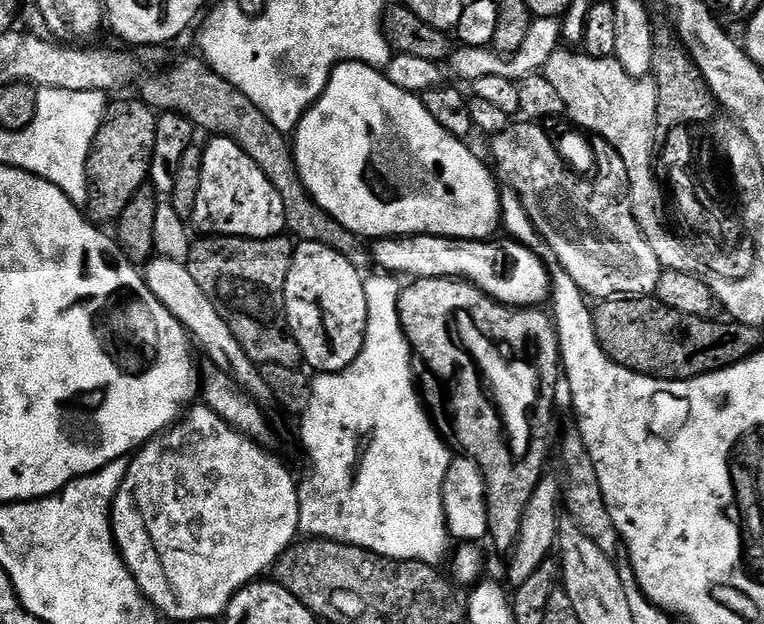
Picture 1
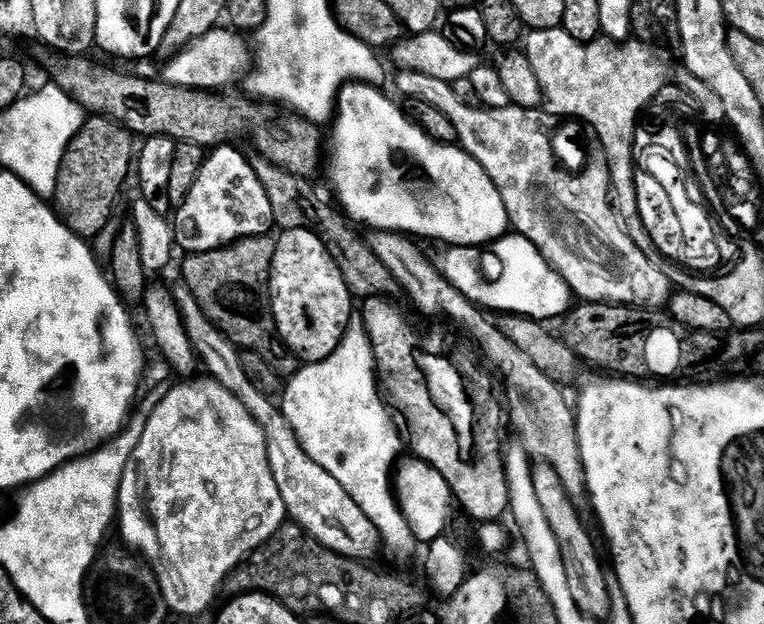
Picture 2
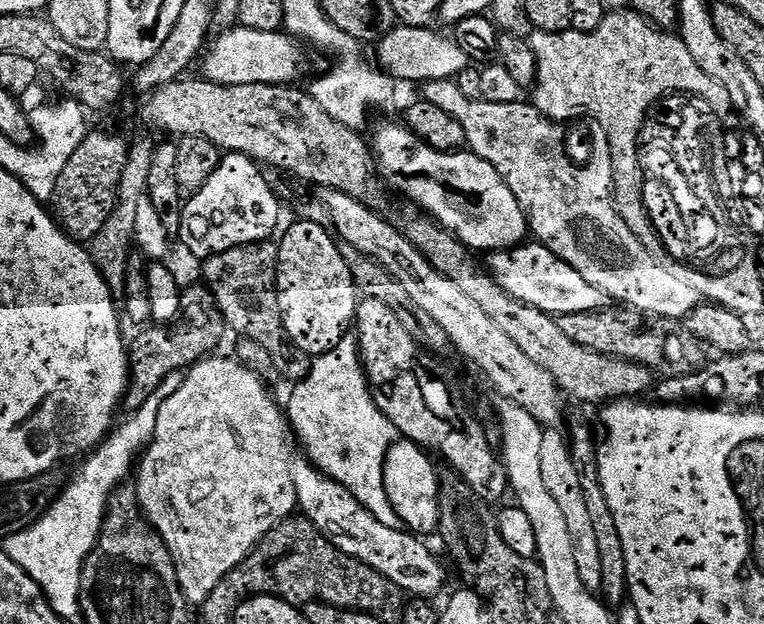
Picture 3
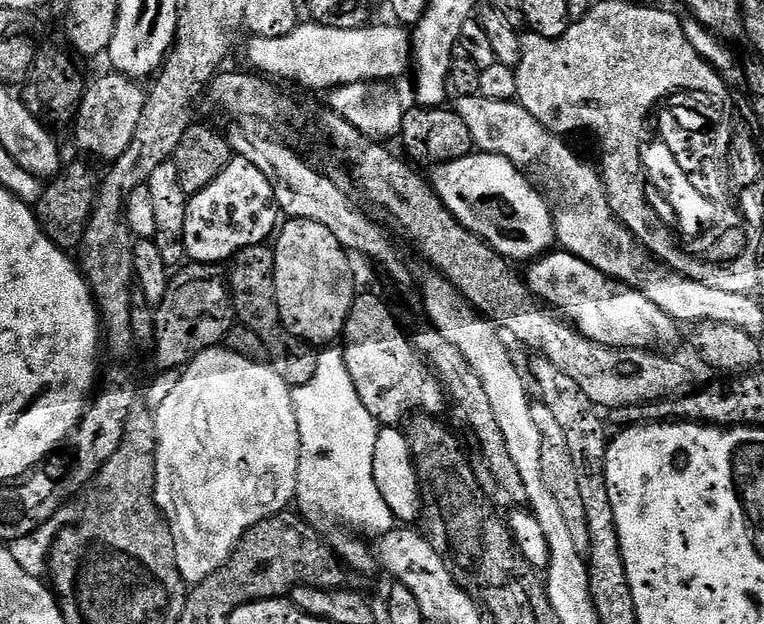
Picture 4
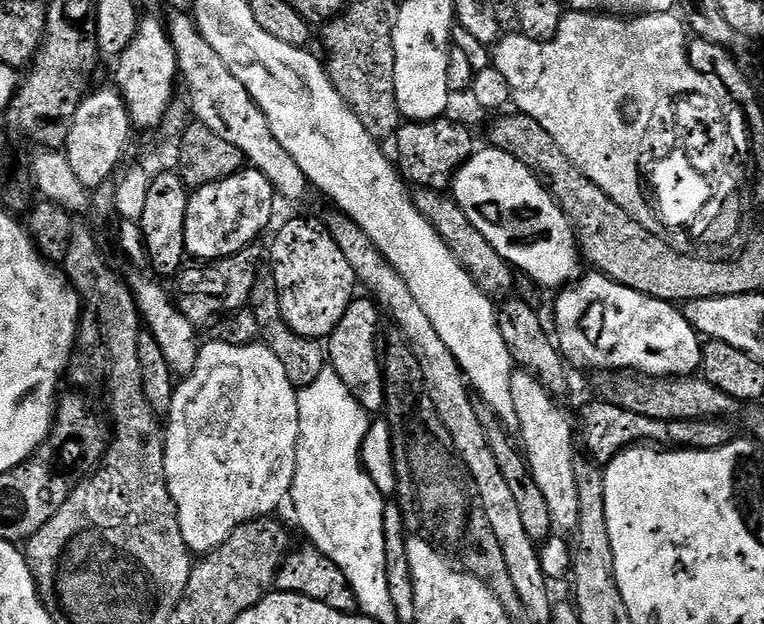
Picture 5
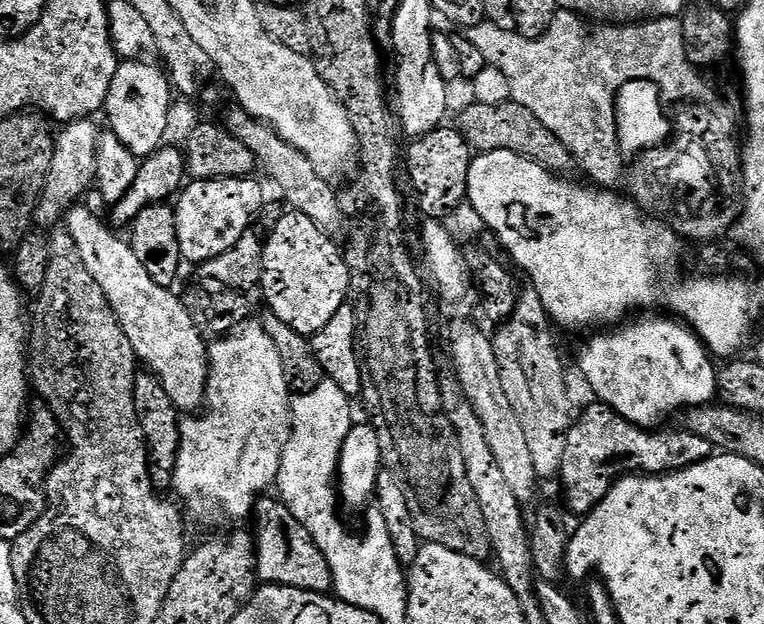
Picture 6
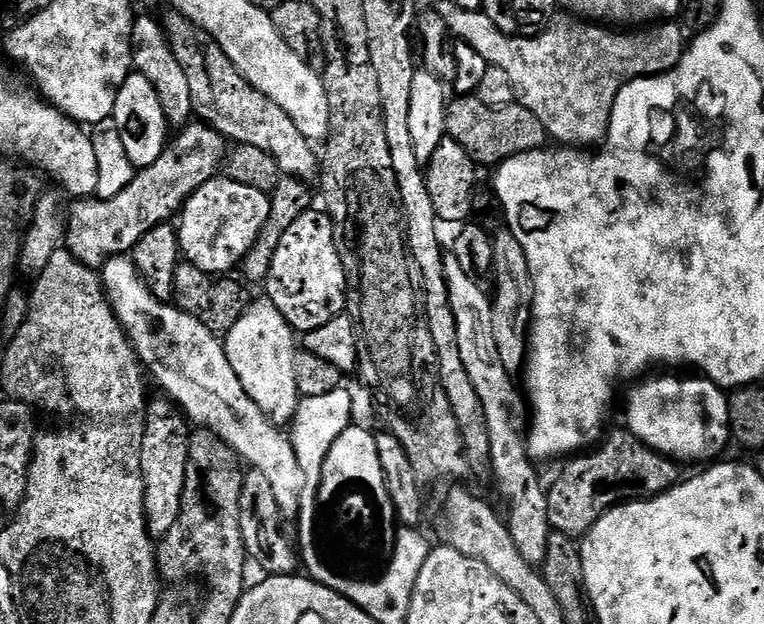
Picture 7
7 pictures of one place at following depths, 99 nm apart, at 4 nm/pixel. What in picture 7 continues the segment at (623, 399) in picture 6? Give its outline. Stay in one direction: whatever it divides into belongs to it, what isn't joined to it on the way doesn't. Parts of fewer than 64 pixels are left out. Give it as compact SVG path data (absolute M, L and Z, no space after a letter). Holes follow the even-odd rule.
M656 376L653 380L648 379L641 379L628 398L627 431L634 433L656 452L680 462L712 462L723 457L720 455L728 439L731 441L734 436L725 389L706 376L688 379L684 376Z

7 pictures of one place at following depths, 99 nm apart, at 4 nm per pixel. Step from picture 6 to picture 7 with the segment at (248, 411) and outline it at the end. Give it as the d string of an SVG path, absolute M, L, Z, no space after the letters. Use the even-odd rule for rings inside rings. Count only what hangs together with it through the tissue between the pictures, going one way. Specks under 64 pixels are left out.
M269 298L255 299L242 318L226 334L228 361L239 374L245 390L250 388L298 388L298 338L278 306Z

